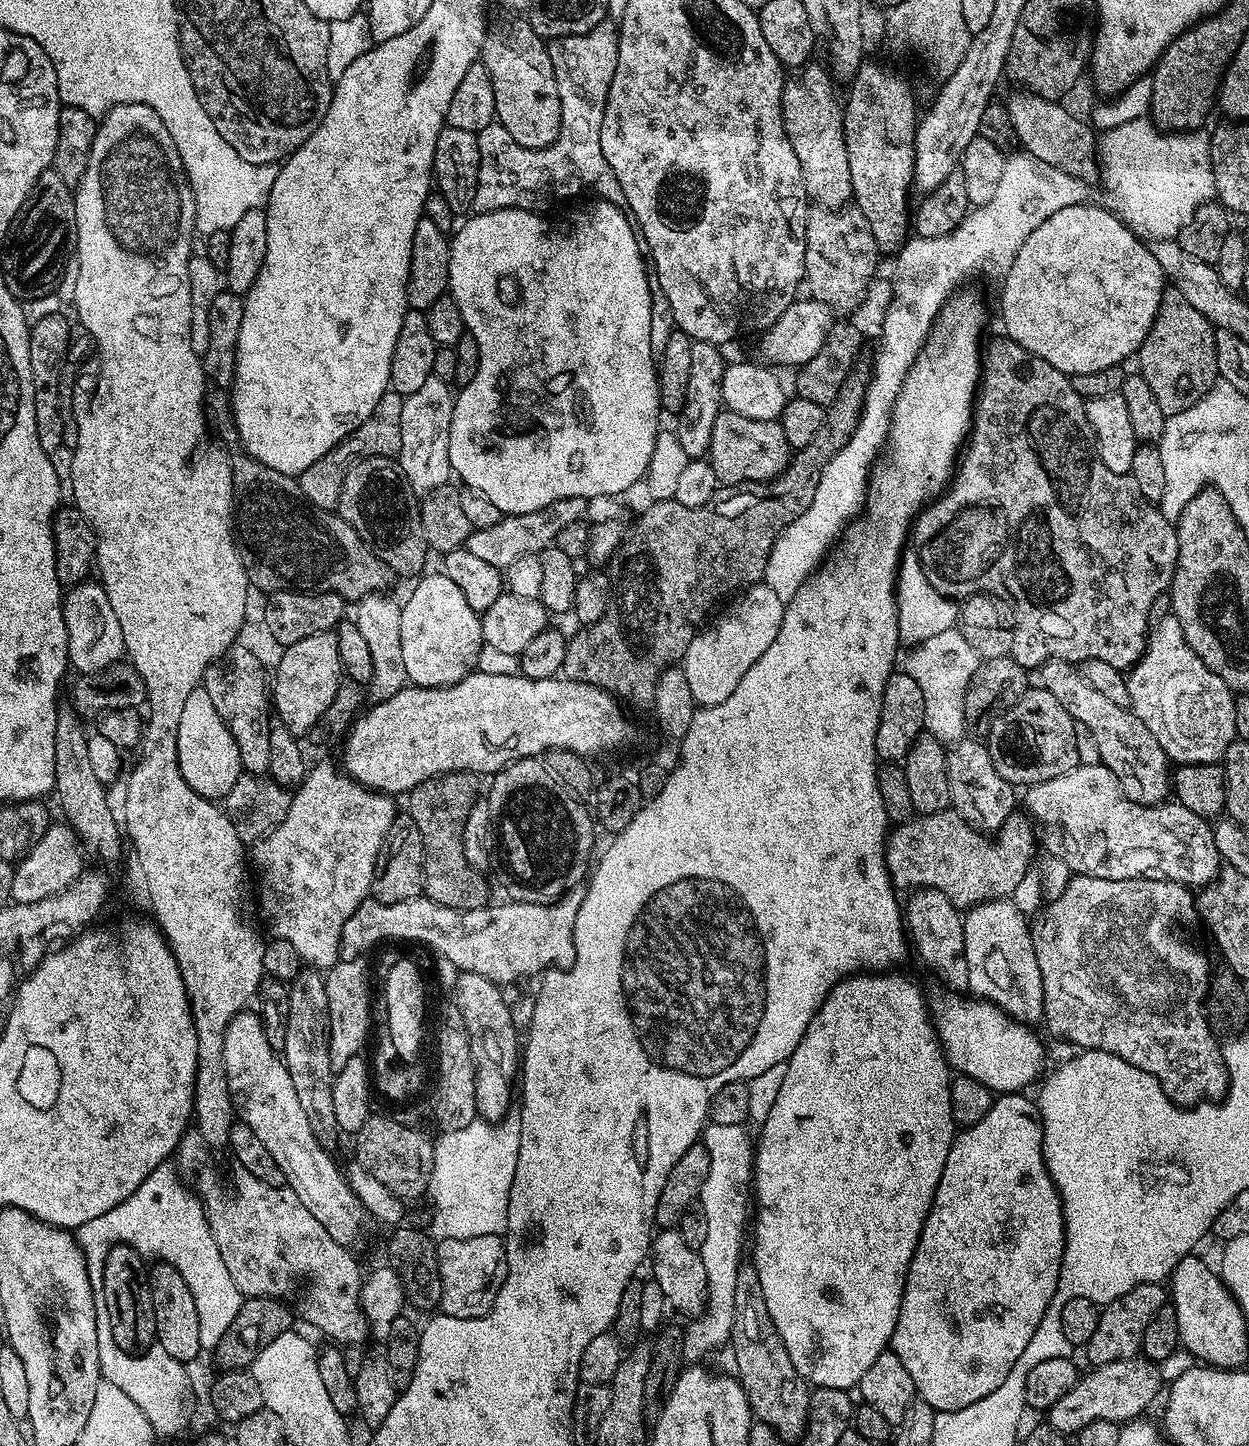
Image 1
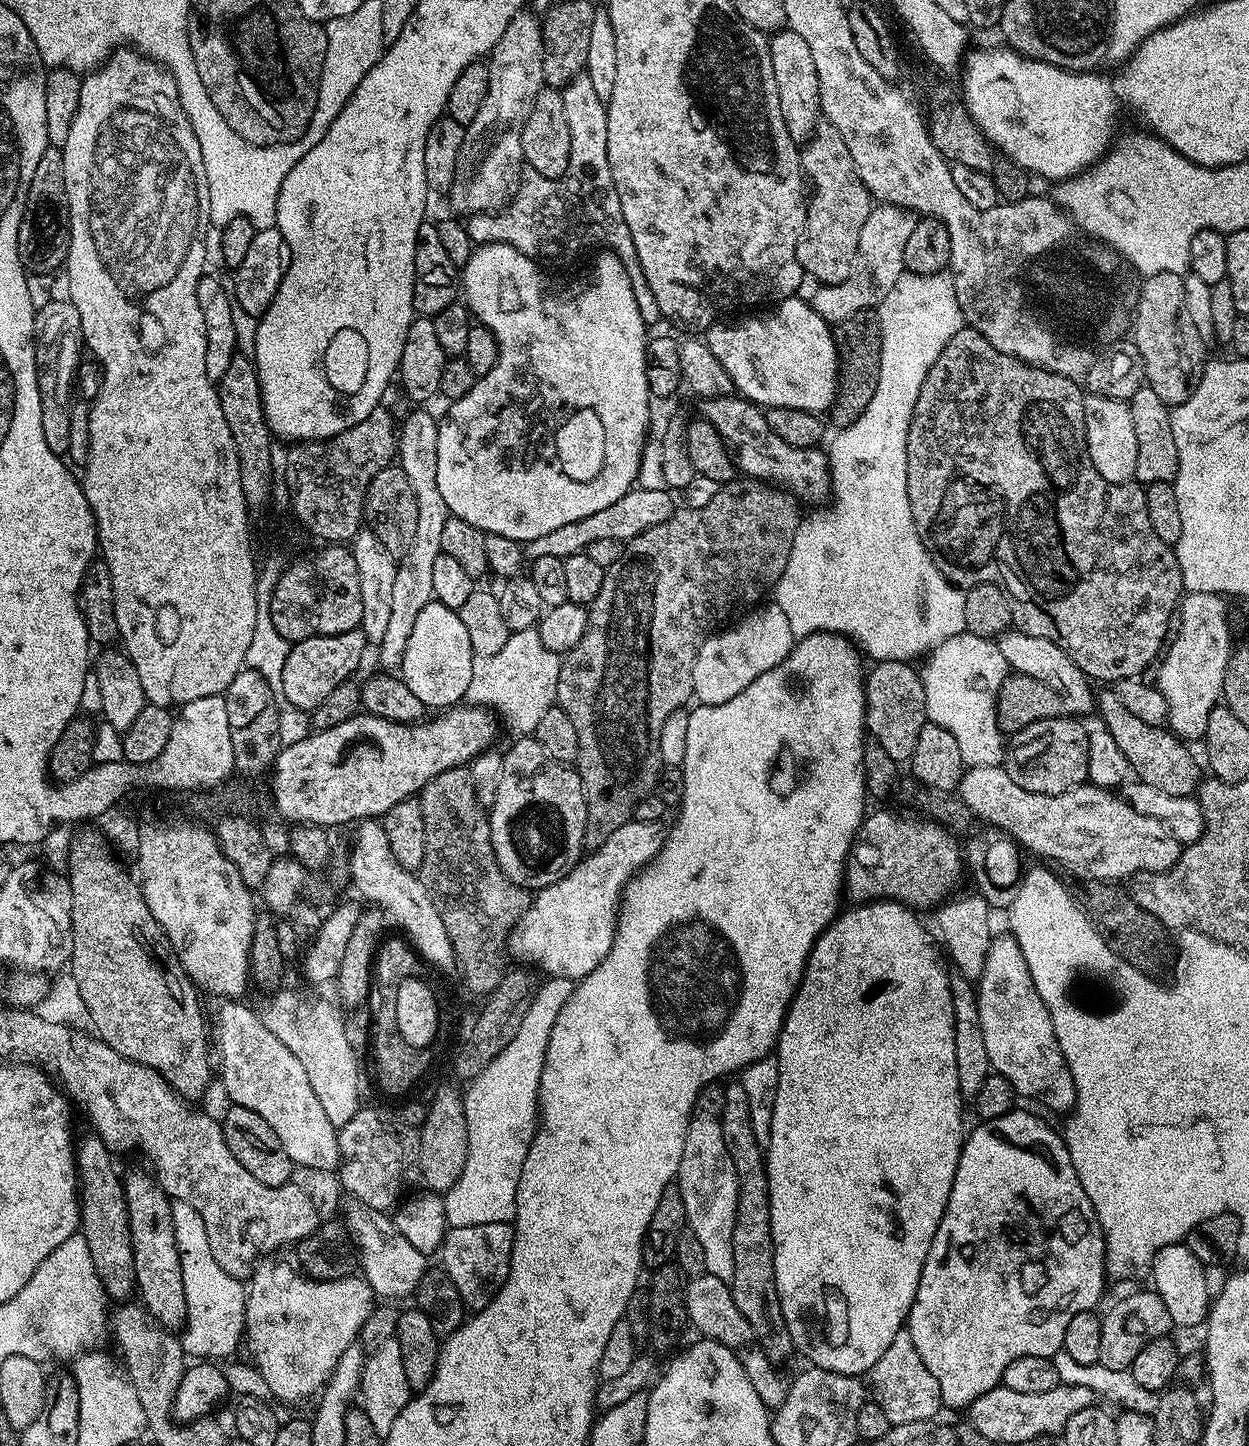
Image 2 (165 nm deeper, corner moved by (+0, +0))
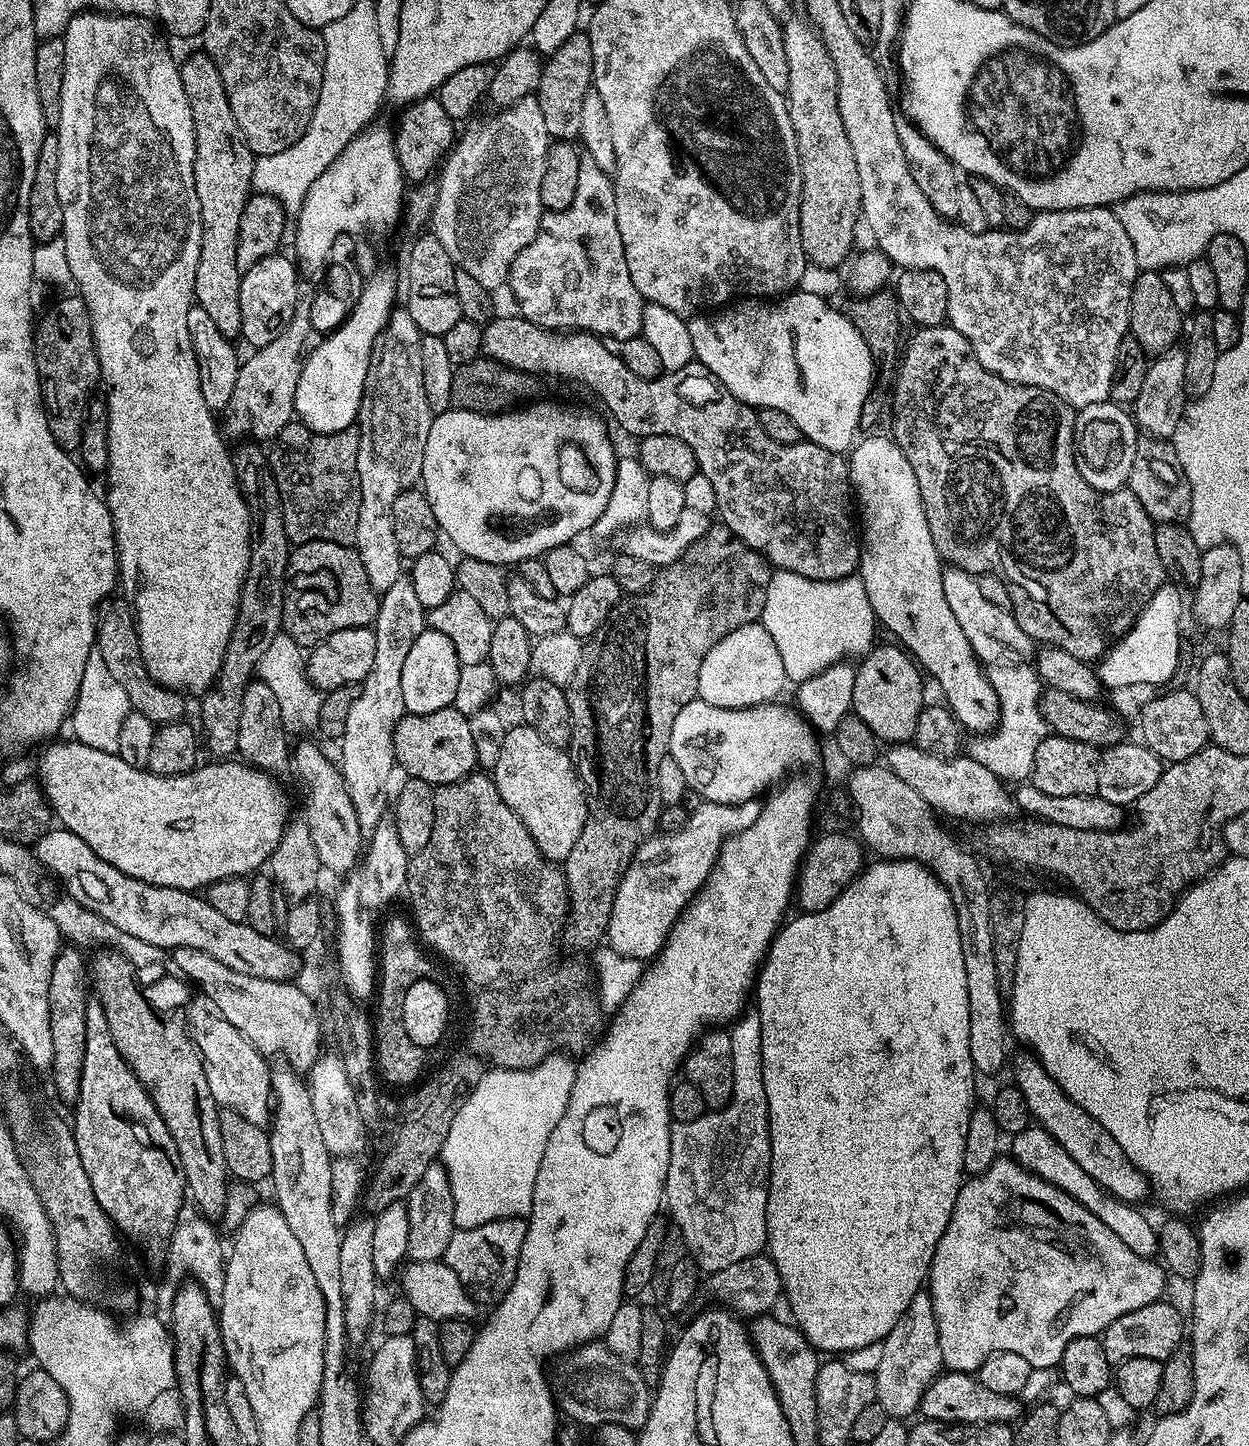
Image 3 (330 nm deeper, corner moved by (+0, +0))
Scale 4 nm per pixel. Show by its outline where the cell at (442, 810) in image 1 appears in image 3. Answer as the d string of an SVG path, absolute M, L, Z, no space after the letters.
M477 770L471 776L462 778L458 782L441 784L434 794L434 834L430 834L430 842L421 852L415 853L408 862L408 883L406 896L412 899L412 916L415 931L425 945L429 944L436 952L441 952L452 964L457 964L464 971L464 980L472 991L472 1006L470 1012L475 1019L474 1042L476 1049L491 1056L494 1068L532 1068L540 1064L554 1050L565 1053L580 1052L584 1054L596 1043L598 1037L605 1031L606 1016L598 1003L597 993L594 991L594 976L589 965L584 965L580 958L564 960L556 964L556 940L561 939L564 925L570 916L568 902L568 887L564 877L563 867L559 863L547 860L538 850L534 838L530 838L530 830L518 818L514 810L498 794L498 786L491 775Z

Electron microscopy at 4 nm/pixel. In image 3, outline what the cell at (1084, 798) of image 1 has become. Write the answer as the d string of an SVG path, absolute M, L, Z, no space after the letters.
M915 743L894 744L887 749L887 767L922 794L924 801L937 813L945 812L958 820L984 820L983 822L1004 822L1014 812L1014 796L1008 792L999 776L996 776L982 762L972 759L968 754L954 756L931 756L926 750L917 748Z

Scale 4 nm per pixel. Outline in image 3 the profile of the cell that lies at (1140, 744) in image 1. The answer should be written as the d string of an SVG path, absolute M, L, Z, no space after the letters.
M947 567L943 574L942 586L946 602L958 618L958 626L962 626L962 634L970 642L974 654L985 666L1006 666L1007 664L1026 664L1033 659L1034 642L1018 626L1011 611L1002 606L994 606L994 602L986 602L982 590L978 587L976 576L961 568Z

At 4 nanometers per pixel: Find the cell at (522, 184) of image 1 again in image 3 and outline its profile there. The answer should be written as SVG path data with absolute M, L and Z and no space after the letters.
M581 159L574 202L561 212L545 211L540 232L514 258L507 287L512 288L519 315L543 328L587 330L615 342L641 335L646 301L638 294L626 267L626 250L616 221L613 177L602 171L598 162Z

